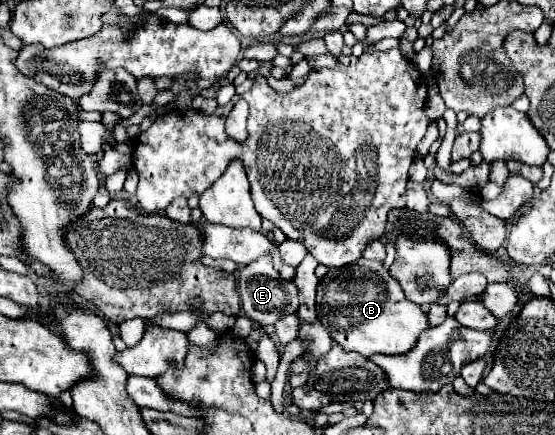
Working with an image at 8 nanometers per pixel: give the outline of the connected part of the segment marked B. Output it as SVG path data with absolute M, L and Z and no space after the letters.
M358 259L344 271L330 269L318 285L316 311L320 319L328 319L326 327L344 351L356 351L364 357L374 353L400 355L410 351L420 331L428 327L422 307L404 297L402 287L390 277L382 261Z

